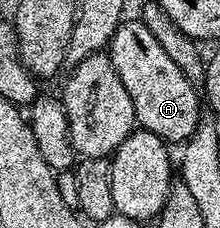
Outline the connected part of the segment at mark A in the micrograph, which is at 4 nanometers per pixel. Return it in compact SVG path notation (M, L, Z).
M140 20L122 21L113 33L107 53L111 64L115 64L115 72L119 72L119 80L123 80L123 88L127 88L127 96L131 96L131 104L135 104L135 116L140 129L155 132L155 136L167 144L185 142L196 132L201 122L201 106L203 110L199 92L191 80L179 72L179 64L175 64L175 60L163 52L159 40L151 36Z

